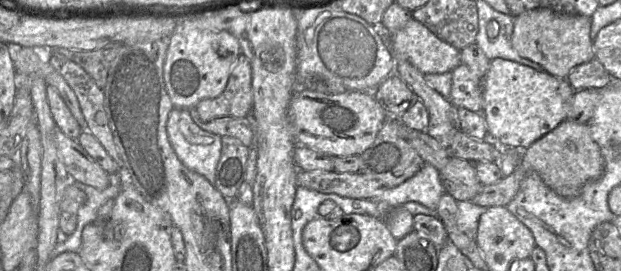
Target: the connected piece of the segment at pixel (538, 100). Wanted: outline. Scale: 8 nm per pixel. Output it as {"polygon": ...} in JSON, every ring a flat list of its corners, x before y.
{"polygon":[[495,58,483,80,483,110,488,139,500,147,526,150,567,119,575,90,566,79,515,61]]}

